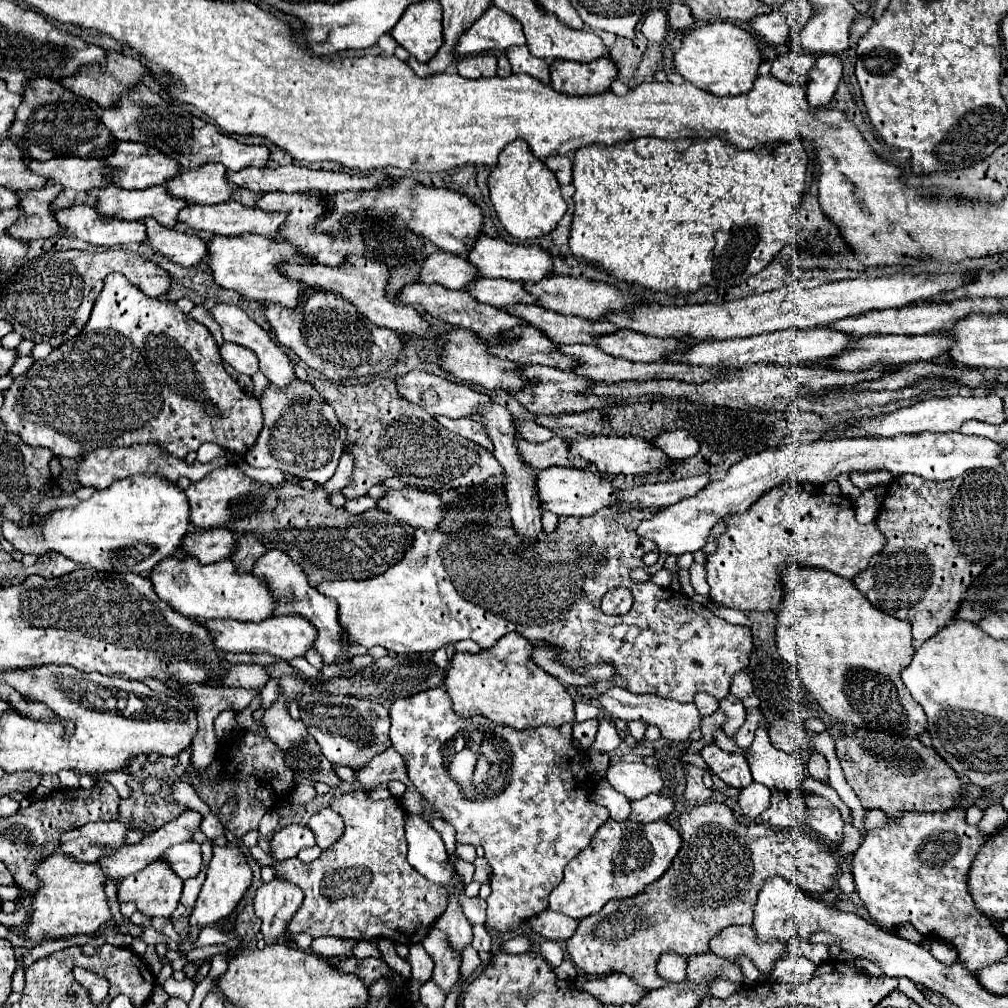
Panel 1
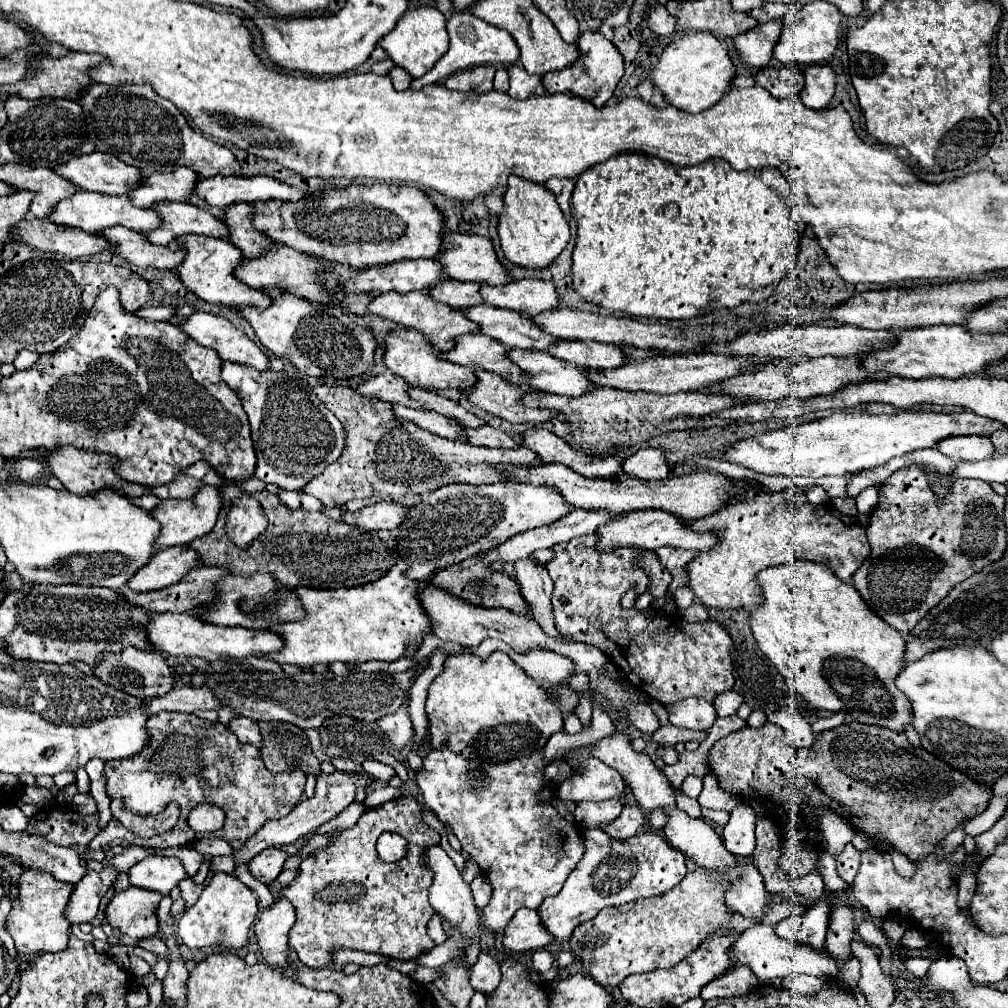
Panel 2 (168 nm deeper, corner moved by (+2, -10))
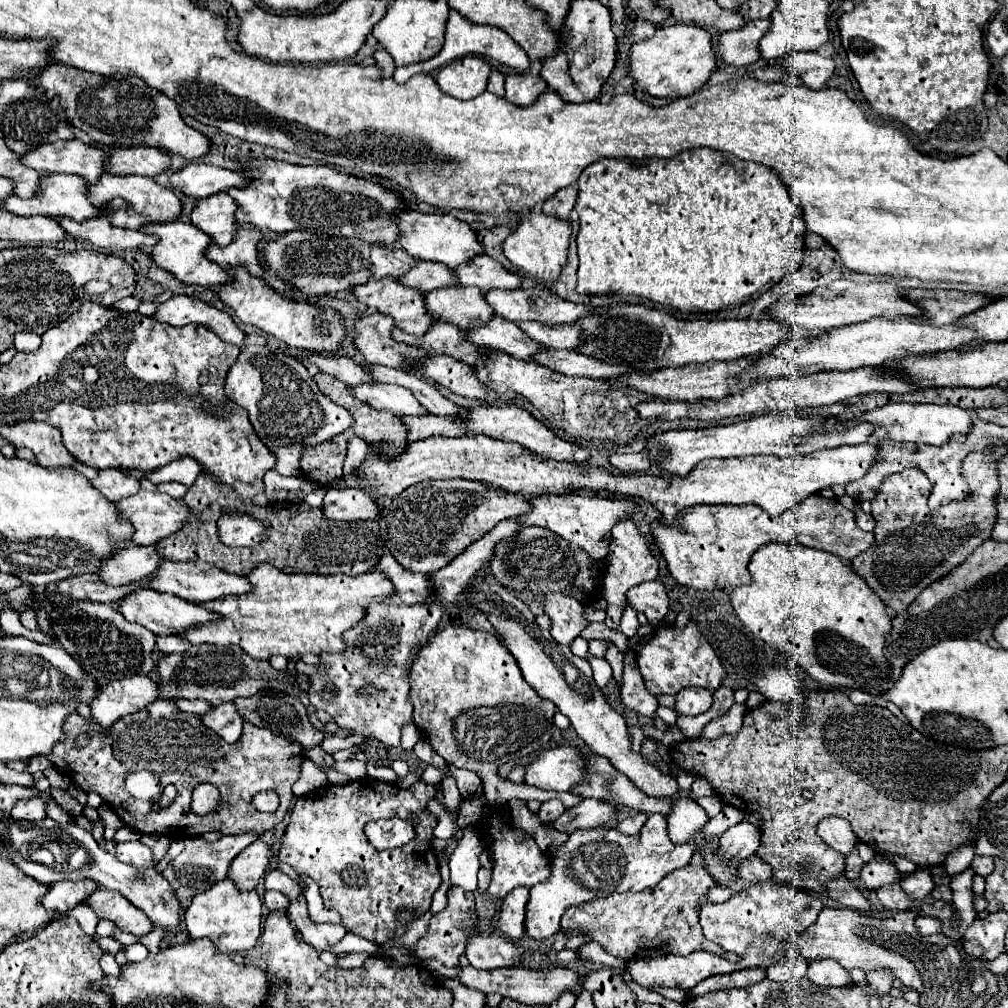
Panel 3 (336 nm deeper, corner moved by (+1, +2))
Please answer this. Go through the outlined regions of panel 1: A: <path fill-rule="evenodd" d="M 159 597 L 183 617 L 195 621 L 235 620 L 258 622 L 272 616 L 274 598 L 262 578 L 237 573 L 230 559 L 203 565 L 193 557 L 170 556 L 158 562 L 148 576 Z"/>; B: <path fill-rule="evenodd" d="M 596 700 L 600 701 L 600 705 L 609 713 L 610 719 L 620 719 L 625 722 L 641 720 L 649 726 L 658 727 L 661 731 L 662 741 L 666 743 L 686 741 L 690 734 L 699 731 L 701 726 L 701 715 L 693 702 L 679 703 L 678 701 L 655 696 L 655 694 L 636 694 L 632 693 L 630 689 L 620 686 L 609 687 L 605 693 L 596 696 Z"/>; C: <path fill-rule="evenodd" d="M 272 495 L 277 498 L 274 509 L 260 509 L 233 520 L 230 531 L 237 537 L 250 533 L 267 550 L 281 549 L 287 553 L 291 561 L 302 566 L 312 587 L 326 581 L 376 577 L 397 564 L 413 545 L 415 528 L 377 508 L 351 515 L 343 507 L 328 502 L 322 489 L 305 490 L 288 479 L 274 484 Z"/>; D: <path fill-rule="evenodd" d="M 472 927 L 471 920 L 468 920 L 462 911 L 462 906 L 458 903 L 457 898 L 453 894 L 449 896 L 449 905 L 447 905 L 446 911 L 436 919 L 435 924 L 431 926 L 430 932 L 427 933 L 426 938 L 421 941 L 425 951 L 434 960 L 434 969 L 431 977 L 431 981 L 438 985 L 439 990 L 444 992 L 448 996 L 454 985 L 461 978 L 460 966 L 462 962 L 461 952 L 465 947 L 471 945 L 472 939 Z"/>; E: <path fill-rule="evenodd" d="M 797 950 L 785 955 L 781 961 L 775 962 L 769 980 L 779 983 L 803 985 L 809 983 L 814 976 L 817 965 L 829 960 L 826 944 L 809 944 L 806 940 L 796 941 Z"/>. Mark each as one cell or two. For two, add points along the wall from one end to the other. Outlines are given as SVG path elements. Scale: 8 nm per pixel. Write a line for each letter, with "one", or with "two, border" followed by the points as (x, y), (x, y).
A: one
B: one
C: one
D: two, border (434, 925), (444, 934), (447, 943), (459, 953)
E: two, border (797, 950), (807, 958), (816, 965)

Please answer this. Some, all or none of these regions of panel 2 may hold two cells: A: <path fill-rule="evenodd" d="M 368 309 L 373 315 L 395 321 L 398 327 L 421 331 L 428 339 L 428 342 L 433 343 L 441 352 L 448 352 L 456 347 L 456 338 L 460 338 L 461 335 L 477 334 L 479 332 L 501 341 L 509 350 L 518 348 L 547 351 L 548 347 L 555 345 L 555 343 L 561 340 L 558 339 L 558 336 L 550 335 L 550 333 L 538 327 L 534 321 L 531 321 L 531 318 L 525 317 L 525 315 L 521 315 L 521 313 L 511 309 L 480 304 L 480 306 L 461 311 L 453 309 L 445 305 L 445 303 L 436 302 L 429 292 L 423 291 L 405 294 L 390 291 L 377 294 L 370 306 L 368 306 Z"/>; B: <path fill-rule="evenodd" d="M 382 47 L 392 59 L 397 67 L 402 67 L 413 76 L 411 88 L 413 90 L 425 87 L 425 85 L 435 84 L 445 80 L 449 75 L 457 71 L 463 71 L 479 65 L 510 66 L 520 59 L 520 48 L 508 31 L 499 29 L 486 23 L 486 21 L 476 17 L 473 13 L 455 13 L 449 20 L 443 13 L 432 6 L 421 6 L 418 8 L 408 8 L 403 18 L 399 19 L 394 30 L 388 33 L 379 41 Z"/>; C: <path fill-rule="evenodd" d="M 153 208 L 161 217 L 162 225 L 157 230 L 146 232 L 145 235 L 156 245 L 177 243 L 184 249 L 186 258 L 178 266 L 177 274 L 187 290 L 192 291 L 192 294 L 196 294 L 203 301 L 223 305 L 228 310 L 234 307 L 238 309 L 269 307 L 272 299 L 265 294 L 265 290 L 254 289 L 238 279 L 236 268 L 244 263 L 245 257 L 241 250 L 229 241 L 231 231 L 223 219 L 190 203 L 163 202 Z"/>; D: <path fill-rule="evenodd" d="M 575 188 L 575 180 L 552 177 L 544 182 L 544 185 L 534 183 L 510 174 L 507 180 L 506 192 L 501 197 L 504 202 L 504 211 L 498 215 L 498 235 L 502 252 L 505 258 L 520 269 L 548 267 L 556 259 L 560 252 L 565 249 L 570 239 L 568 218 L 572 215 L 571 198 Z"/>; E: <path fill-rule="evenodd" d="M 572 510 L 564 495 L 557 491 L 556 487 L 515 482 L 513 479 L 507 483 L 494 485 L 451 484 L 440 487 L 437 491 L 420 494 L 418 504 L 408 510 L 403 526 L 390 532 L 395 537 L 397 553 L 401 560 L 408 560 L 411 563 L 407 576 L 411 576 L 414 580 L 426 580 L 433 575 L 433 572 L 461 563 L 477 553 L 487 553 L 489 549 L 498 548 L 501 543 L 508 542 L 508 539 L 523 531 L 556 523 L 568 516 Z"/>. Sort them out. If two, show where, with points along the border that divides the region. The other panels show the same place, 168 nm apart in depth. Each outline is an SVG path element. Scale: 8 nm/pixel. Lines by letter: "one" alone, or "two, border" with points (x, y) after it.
A: two, border (462, 312), (479, 325), (480, 331)
B: two, border (447, 20), (448, 48), (426, 72), (413, 78)
C: two, border (228, 239), (193, 233), (181, 235), (176, 242)
D: two, border (544, 184), (555, 196), (559, 209), (567, 219)
E: one

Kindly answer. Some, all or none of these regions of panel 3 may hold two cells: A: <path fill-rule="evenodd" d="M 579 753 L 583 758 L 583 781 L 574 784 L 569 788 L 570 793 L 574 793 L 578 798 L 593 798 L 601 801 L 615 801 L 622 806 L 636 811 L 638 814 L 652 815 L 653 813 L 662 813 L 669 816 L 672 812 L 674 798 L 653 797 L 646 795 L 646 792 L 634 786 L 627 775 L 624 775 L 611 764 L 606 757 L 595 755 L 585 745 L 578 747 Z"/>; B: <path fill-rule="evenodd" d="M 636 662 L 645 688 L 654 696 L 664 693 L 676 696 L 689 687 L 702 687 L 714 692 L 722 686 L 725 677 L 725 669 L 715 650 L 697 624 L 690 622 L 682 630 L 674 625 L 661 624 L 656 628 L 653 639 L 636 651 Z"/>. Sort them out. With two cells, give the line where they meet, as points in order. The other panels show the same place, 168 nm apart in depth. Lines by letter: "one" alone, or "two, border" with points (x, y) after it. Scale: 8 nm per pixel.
A: one
B: one

